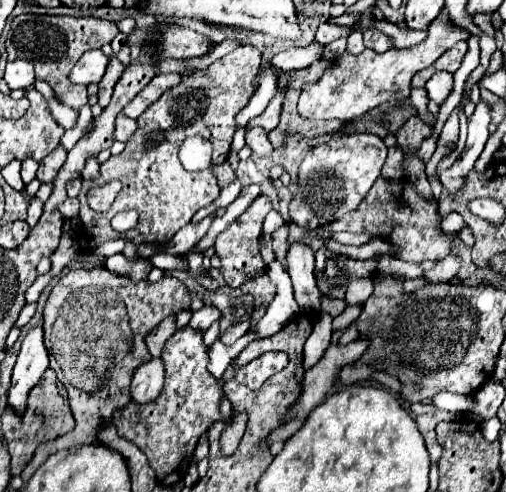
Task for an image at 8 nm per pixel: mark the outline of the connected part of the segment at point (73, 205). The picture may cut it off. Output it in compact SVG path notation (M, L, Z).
M67 199L65 203L59 205L59 211L61 211L63 217L73 219L73 217L79 213L79 201L77 201L77 199Z

